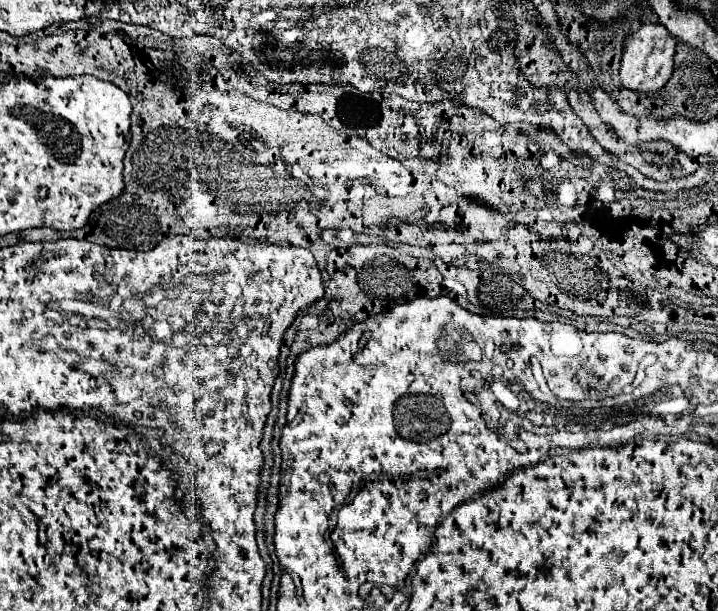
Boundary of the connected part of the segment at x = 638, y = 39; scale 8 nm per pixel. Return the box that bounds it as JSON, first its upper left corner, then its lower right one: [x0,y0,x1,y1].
[620,23,676,97]

